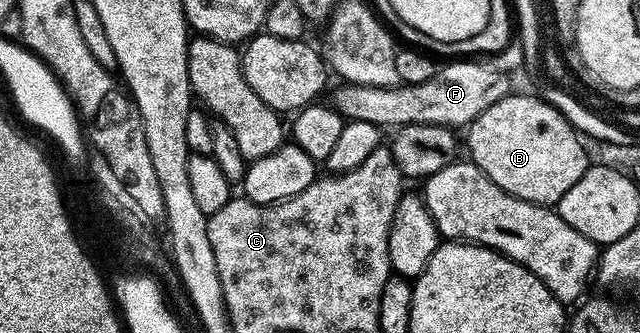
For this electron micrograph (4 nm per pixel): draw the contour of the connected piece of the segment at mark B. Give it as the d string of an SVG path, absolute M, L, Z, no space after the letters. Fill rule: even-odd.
M517 94L506 96L500 102L488 106L484 114L477 116L468 126L467 132L470 133L467 134L466 140L464 136L464 144L465 147L466 144L470 147L469 159L473 164L480 170L484 170L484 174L488 174L488 178L492 178L496 186L500 186L516 198L533 204L557 205L559 198L568 194L568 190L572 190L576 182L580 182L580 178L586 173L588 167L583 137L558 109L538 94L536 96L517 96Z

